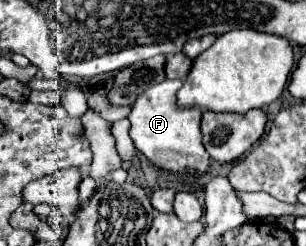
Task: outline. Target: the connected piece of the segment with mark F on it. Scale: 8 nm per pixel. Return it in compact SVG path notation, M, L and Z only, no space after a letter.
M164 79L162 83L150 87L144 91L132 105L130 113L130 137L140 153L146 155L146 159L166 171L180 171L180 169L194 169L198 173L204 173L210 165L210 155L206 153L202 145L202 133L200 133L200 117L202 111L198 107L190 109L178 109L176 107L176 91L180 89L182 81L170 81Z

